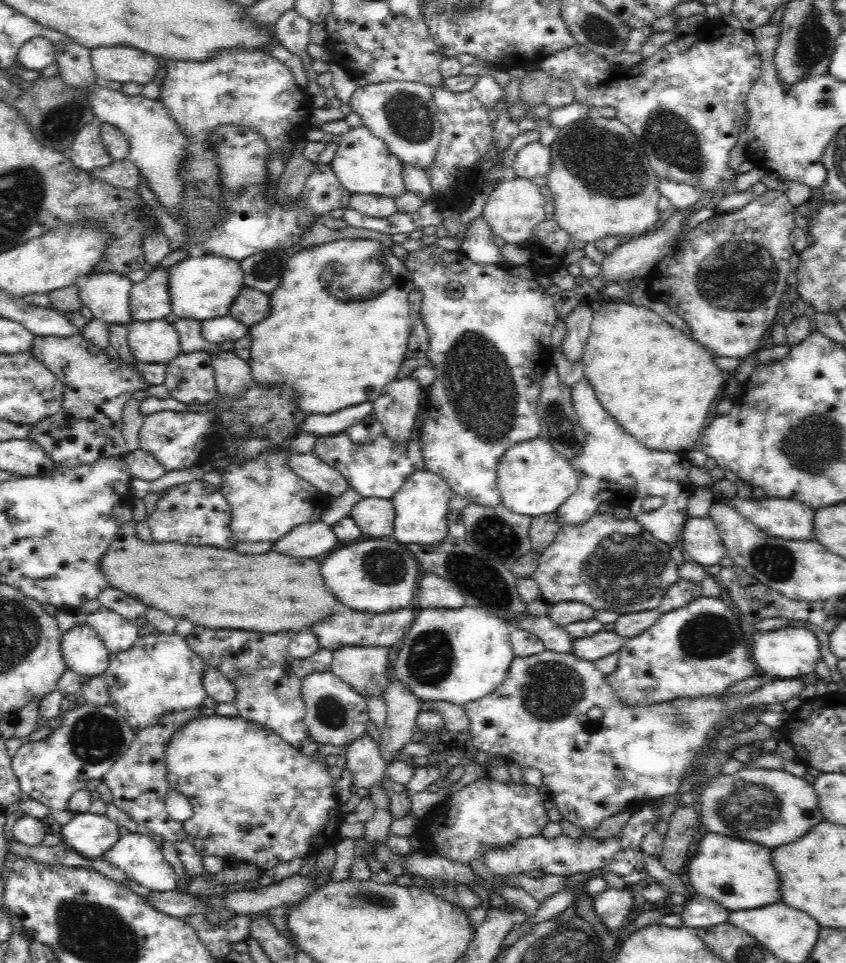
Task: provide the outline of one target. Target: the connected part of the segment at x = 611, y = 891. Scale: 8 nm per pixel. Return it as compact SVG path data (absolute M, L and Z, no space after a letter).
M606 887L600 893L592 896L592 909L600 923L616 934L616 930L622 926L624 918L630 914L630 908L634 904L634 897L625 889Z

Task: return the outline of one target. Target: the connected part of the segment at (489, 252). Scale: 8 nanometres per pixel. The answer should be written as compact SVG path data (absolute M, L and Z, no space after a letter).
M482 216L465 230L466 238L461 242L460 251L478 265L502 265L500 248L494 244L494 234Z

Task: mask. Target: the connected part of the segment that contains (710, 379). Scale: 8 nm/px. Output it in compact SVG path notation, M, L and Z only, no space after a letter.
M624 300L603 302L597 311L594 310L590 336L584 344L580 361L584 365L583 377L594 388L602 408L614 416L624 432L632 434L653 452L685 453L692 450L694 442L702 436L710 404L724 384L722 372L708 350L692 342L651 309Z

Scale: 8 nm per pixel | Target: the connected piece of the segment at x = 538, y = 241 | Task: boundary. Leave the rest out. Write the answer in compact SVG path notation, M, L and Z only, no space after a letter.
M545 219L532 228L528 240L518 242L518 245L530 250L531 258L527 265L535 275L551 277L559 268L564 268L563 261L567 255L566 246L572 242L571 236L563 228L560 228L554 219Z

